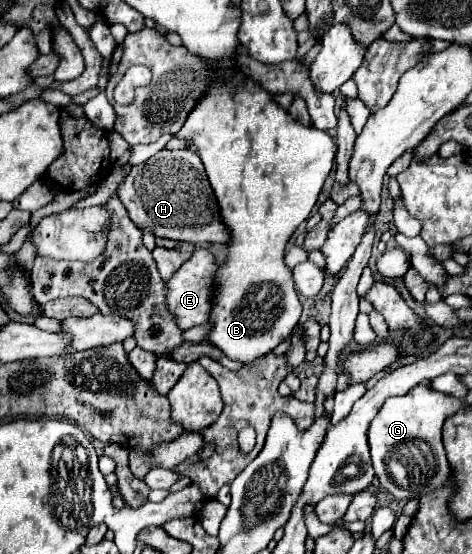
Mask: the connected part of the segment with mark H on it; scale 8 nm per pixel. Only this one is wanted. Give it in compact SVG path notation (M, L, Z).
M161 150L147 162L133 166L117 188L117 194L141 232L151 232L157 238L191 240L193 244L227 242L229 238L229 230L219 218L203 162L191 150Z

